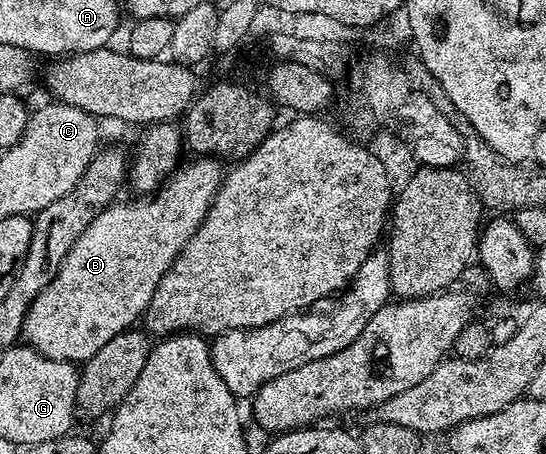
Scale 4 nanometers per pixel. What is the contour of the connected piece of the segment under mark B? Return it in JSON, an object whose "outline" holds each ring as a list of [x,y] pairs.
{"outline":[[[198,157],[193,161],[195,163],[190,163],[187,167],[186,164],[179,166],[178,170],[149,197],[138,197],[135,203],[122,203],[123,201],[118,201],[109,207],[105,207],[94,218],[92,225],[88,225],[88,229],[84,229],[84,233],[80,233],[80,237],[76,237],[76,245],[72,245],[72,249],[68,249],[68,253],[64,257],[64,261],[60,265],[56,277],[52,277],[52,281],[48,281],[48,285],[38,294],[36,301],[32,301],[32,305],[24,317],[21,338],[24,340],[25,346],[31,347],[33,351],[40,352],[44,357],[52,357],[56,361],[81,365],[87,359],[91,359],[102,346],[108,345],[108,341],[112,341],[112,337],[116,337],[121,331],[131,330],[137,324],[134,322],[137,319],[139,322],[145,316],[146,307],[152,301],[152,293],[156,293],[156,289],[160,285],[164,273],[172,265],[172,261],[184,249],[184,245],[188,245],[188,241],[196,233],[196,229],[200,229],[200,225],[204,221],[204,217],[216,197],[218,186],[220,186],[224,178],[224,167],[221,167],[223,164],[217,158]]]}

